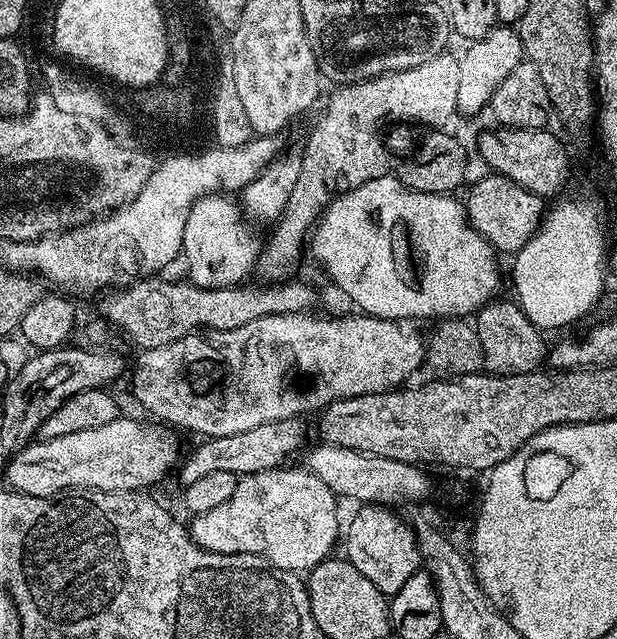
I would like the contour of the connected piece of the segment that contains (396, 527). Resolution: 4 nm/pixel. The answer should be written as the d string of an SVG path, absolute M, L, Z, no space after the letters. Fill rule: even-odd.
M364 503L359 506L360 509L352 517L352 522L347 522L346 536L342 541L342 549L346 552L346 559L378 591L386 595L391 595L402 591L402 586L406 584L406 579L413 577L421 568L422 558L420 555L420 542L417 541L413 533L413 526L406 523L403 525L392 513L387 513L385 506L380 503ZM348 533L348 538L347 537ZM345 540L345 541L344 541Z

